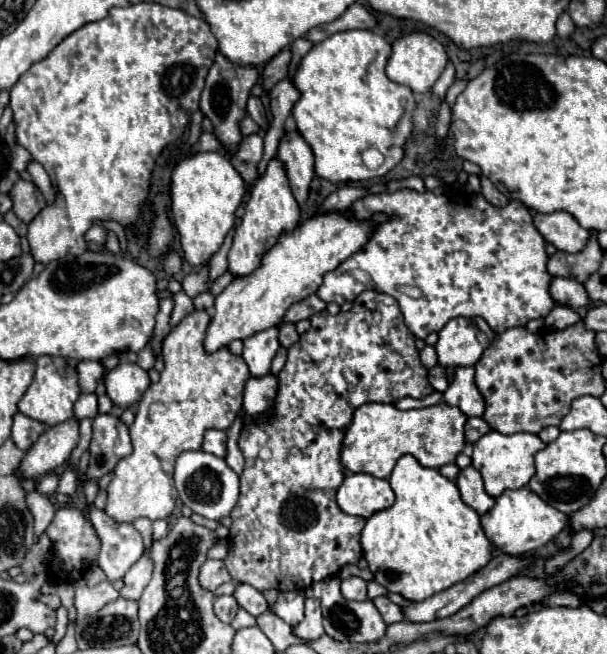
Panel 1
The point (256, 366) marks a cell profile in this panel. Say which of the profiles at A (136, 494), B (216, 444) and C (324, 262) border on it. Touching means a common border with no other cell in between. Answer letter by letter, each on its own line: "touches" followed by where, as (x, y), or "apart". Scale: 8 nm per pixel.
A: touches (246, 365)
B: apart
C: touches (259, 332)

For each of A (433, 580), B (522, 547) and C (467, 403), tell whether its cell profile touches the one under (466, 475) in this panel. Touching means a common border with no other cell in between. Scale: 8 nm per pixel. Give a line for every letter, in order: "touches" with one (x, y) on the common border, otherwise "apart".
A: touches (464, 501)
B: touches (489, 508)
C: apart

